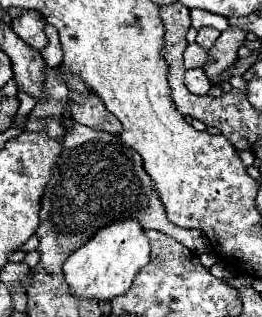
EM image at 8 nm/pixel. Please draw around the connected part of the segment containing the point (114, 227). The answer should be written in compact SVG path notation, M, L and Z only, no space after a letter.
M122 218L106 224L84 246L72 252L64 264L64 276L72 294L82 298L112 300L130 288L132 280L146 266L146 262L150 262L150 240L146 230L136 218Z

